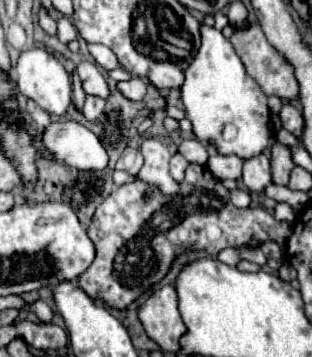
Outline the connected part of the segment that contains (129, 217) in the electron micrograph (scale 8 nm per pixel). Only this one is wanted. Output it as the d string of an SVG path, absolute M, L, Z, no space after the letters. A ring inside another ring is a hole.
M189 165L179 187L177 195L161 195L157 187L137 179L117 187L97 207L87 229L97 255L91 267L79 277L79 287L91 299L103 301L113 309L127 309L141 293L165 277L173 257L181 251L201 249L215 257L227 247L257 247L263 241L285 243L291 235L291 225L277 221L265 209L235 207L229 191L207 167ZM213 229L217 229L217 235Z

